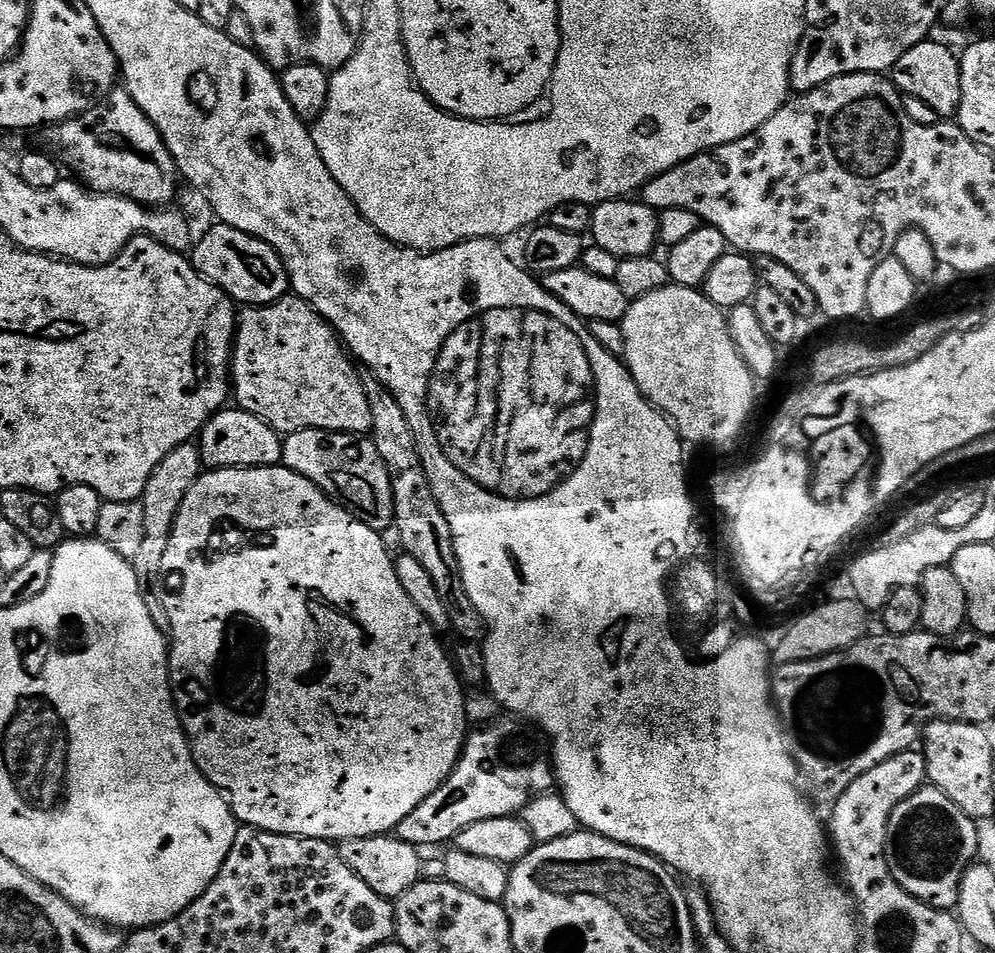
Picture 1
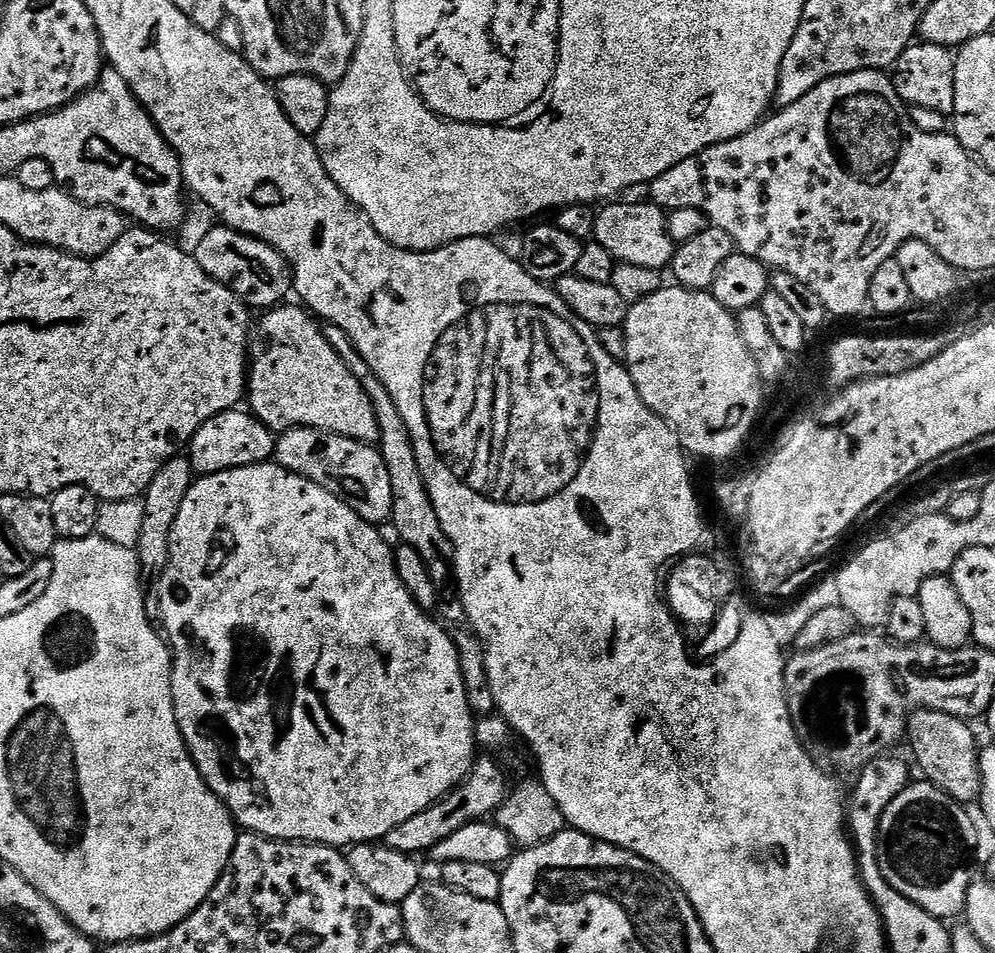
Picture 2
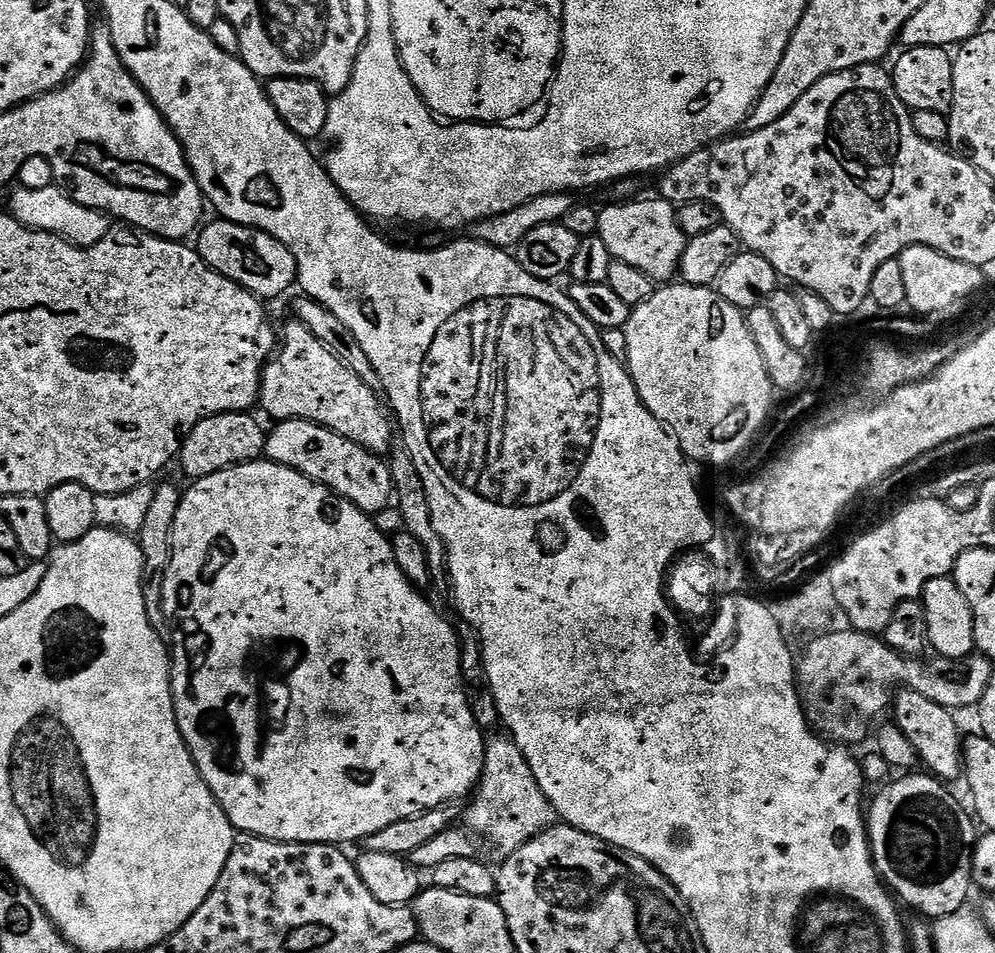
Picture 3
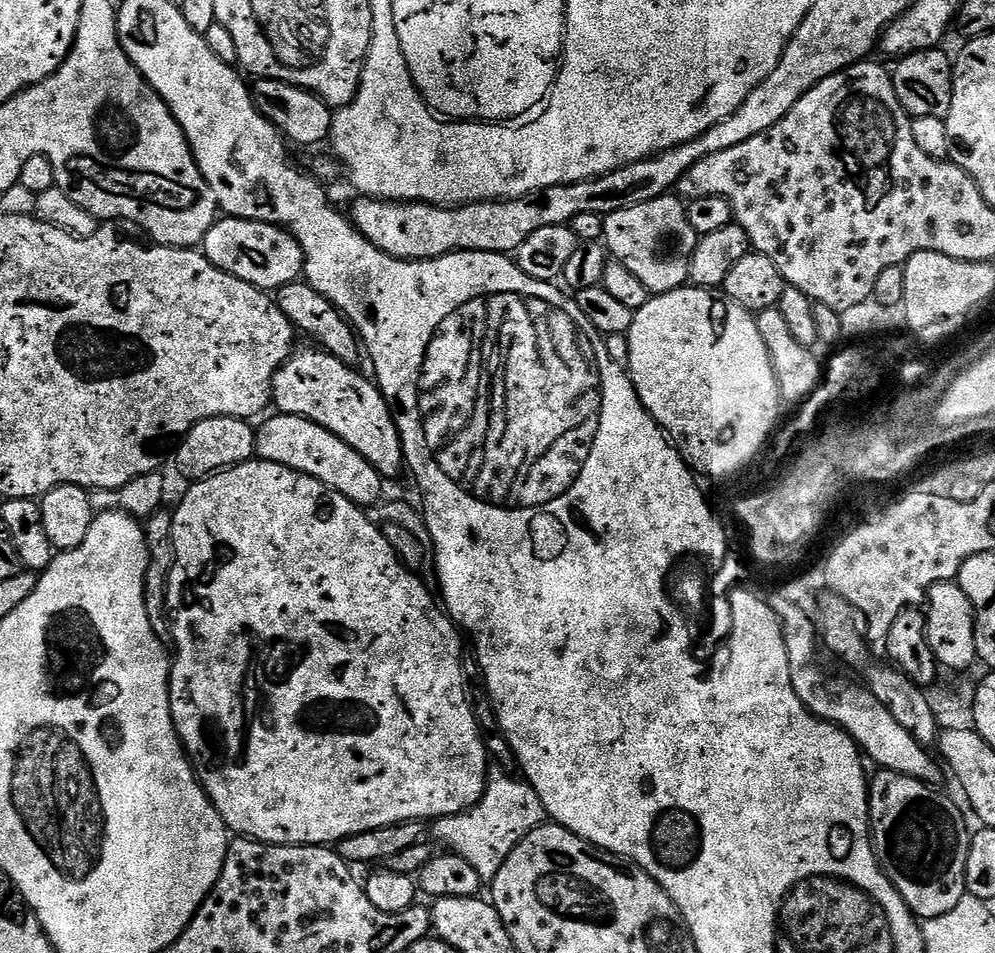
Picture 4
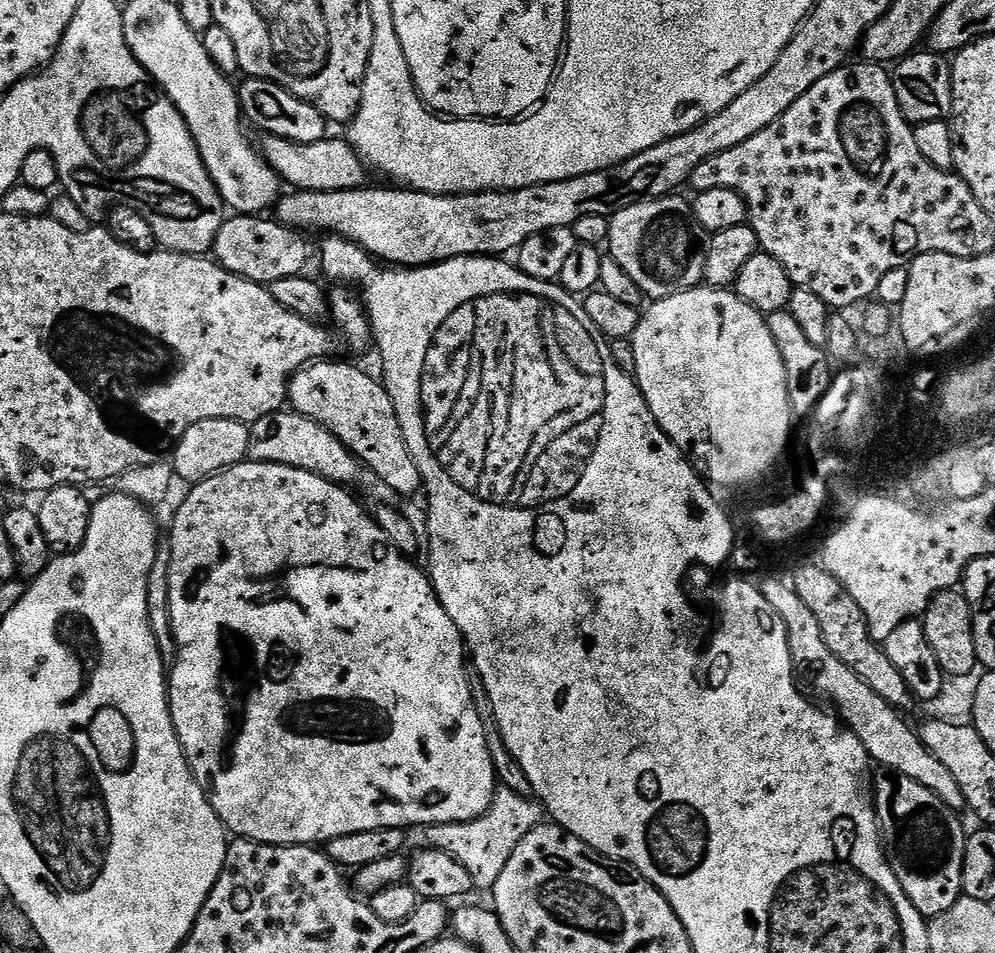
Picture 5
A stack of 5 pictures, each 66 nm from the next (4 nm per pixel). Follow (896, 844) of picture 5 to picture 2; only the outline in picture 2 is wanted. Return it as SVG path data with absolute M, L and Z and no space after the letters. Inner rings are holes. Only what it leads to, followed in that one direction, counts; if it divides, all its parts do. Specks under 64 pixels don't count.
M908 783L898 794L898 798L894 798L890 806L886 806L880 819L876 857L886 882L890 882L890 886L898 890L898 894L910 898L910 902L922 906L922 910L948 922L951 921L951 916L959 917L963 913L968 888L974 882L974 875L968 869L968 859L976 848L976 824L965 805L950 798L933 784L919 783Z

